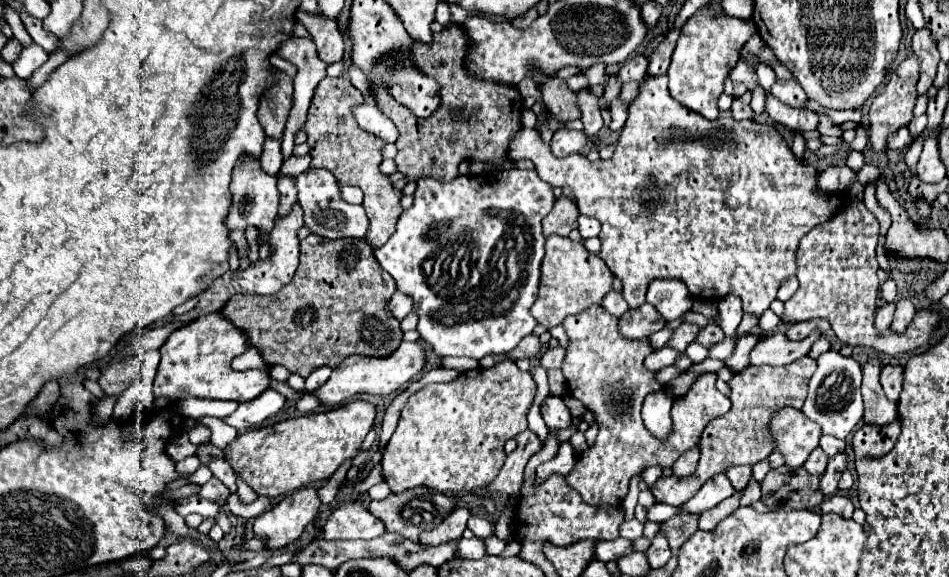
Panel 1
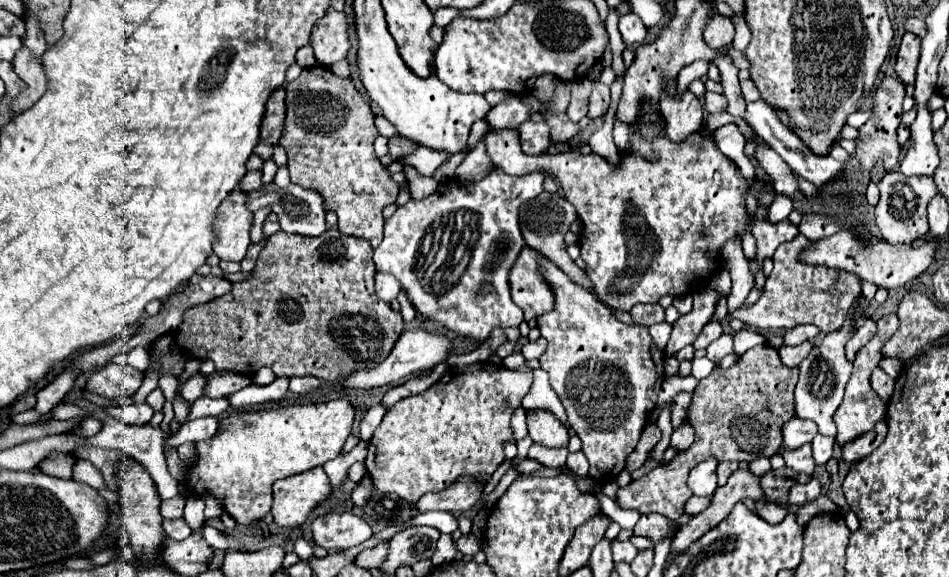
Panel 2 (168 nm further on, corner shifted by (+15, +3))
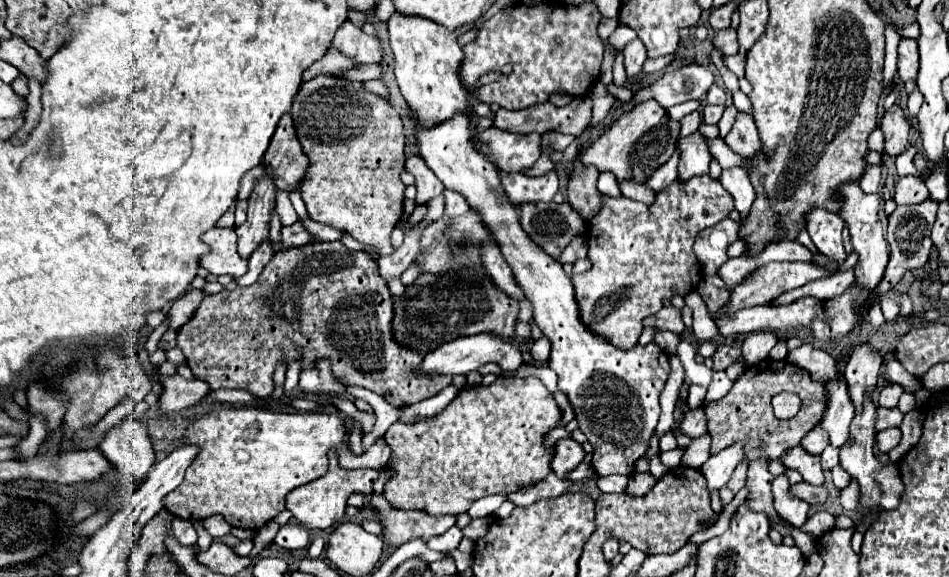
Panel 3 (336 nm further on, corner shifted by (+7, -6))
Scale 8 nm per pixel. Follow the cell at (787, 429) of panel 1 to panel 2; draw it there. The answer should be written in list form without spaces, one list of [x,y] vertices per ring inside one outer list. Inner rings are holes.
[[[791,418],[783,428],[783,448],[795,450],[803,444],[809,444],[817,434],[817,424],[801,418]]]

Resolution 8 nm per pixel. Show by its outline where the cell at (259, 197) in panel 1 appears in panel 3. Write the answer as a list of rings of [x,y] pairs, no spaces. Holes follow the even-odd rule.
[[[213,227],[213,229],[209,229],[201,239],[211,247],[211,253],[201,257],[201,267],[205,267],[207,271],[211,271],[211,273],[215,273],[215,275],[229,273],[231,277],[241,277],[241,275],[247,273],[247,263],[249,263],[249,261],[243,259],[243,257],[237,253],[237,235],[233,233],[233,227]]]

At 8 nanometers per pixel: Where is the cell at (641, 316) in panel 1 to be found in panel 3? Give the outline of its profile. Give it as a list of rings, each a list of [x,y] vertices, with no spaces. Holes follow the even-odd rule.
[[[663,307],[661,313],[649,315],[643,321],[643,325],[645,327],[657,327],[661,331],[671,331],[671,333],[677,333],[677,335],[681,335],[681,331],[685,329],[685,325],[681,321],[681,311],[677,311],[675,307]]]

